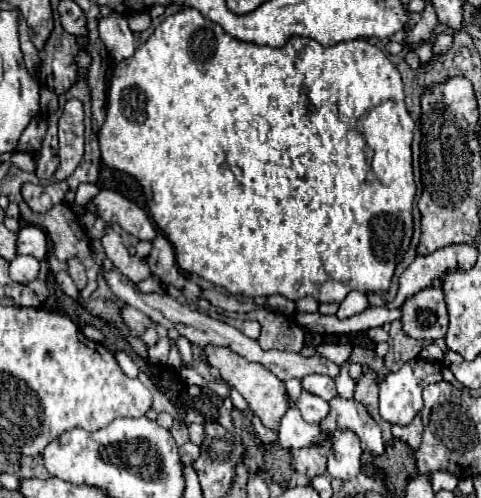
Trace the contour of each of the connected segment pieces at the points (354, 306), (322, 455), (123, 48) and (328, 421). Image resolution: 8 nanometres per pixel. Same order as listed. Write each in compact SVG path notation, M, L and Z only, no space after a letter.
M354 290L354 292L350 292L350 294L344 298L344 302L340 304L336 316L338 316L340 320L344 320L344 318L350 318L350 316L354 316L354 314L360 314L360 312L366 310L366 308L370 308L368 296Z
M310 446L310 448L300 448L292 450L292 470L314 478L326 472L326 456L328 456L328 446Z
M112 12L110 16L104 16L98 22L98 30L100 30L100 38L106 44L106 50L110 52L110 56L120 62L124 58L130 58L136 50L136 38L128 28L128 22L122 14Z
M332 398L330 400L330 412L320 422L324 430L354 430L360 436L362 450L368 450L372 454L382 454L384 452L384 442L382 442L382 430L376 424L376 420L368 414L368 410L356 402L356 400L342 400L342 398Z

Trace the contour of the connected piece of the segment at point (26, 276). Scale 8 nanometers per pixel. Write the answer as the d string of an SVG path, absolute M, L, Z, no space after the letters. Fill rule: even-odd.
M16 256L10 262L10 278L18 284L32 282L40 272L40 262L32 256Z

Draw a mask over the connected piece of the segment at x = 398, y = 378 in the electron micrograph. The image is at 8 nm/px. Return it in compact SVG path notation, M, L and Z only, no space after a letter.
M414 358L406 362L398 372L388 374L384 380L378 380L380 388L380 416L390 424L406 426L422 410L422 390L429 383L443 380L441 372L426 376L426 368L434 364Z

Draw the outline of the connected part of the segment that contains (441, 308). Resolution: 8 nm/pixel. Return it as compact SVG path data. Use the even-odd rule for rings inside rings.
M424 288L416 298L408 298L400 306L402 312L402 330L406 336L416 340L432 342L444 338L448 332L448 314L446 302L440 288Z

